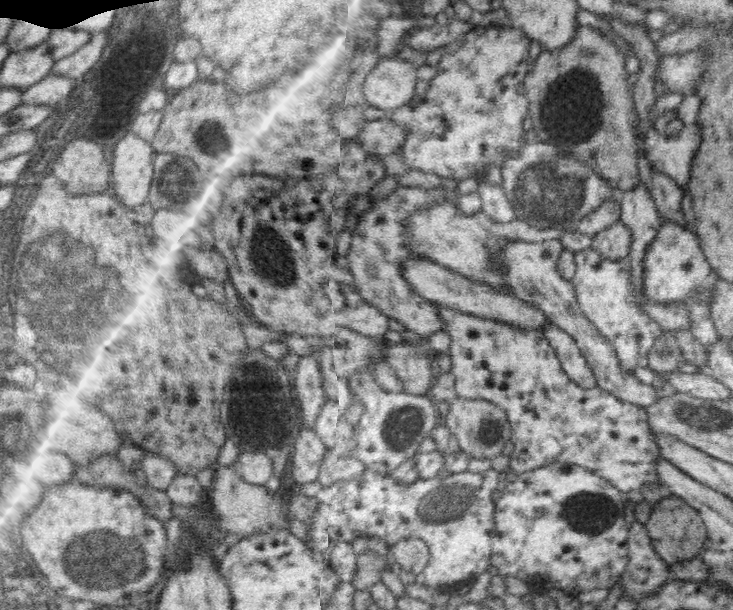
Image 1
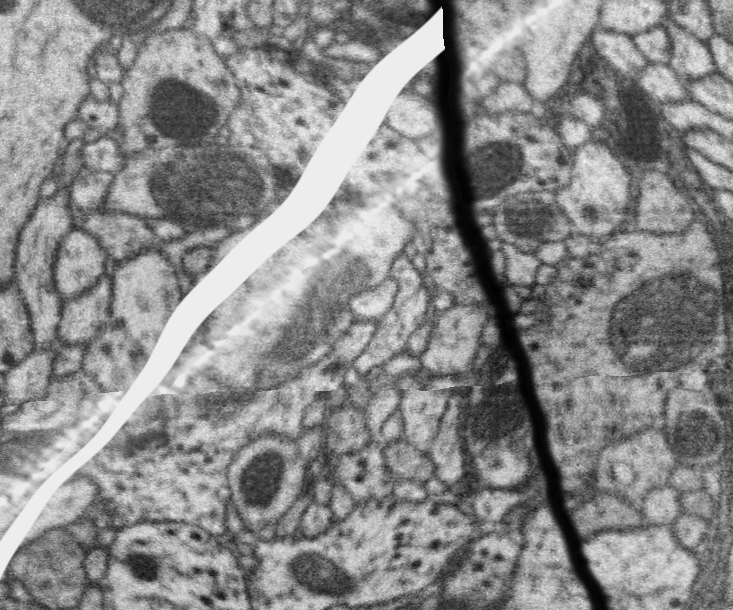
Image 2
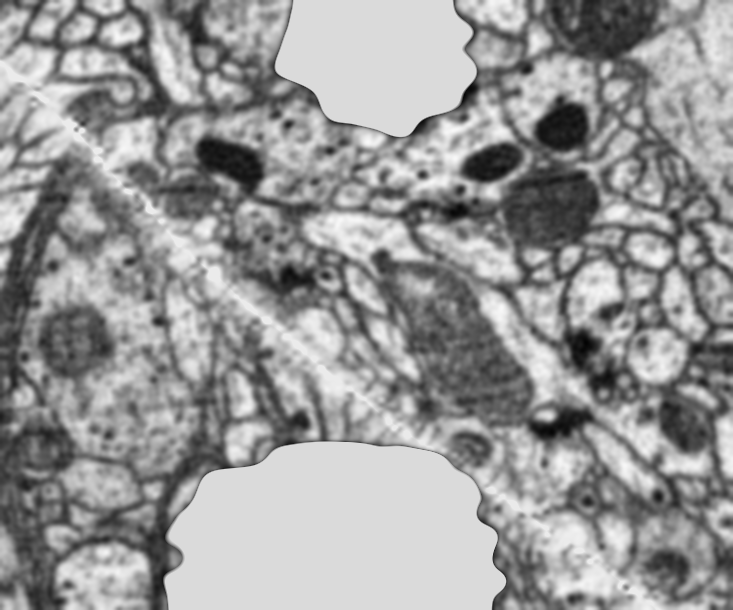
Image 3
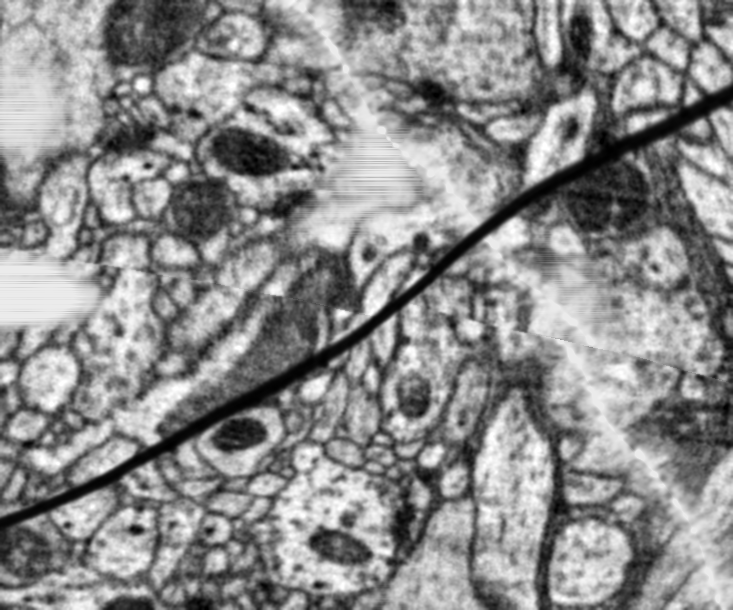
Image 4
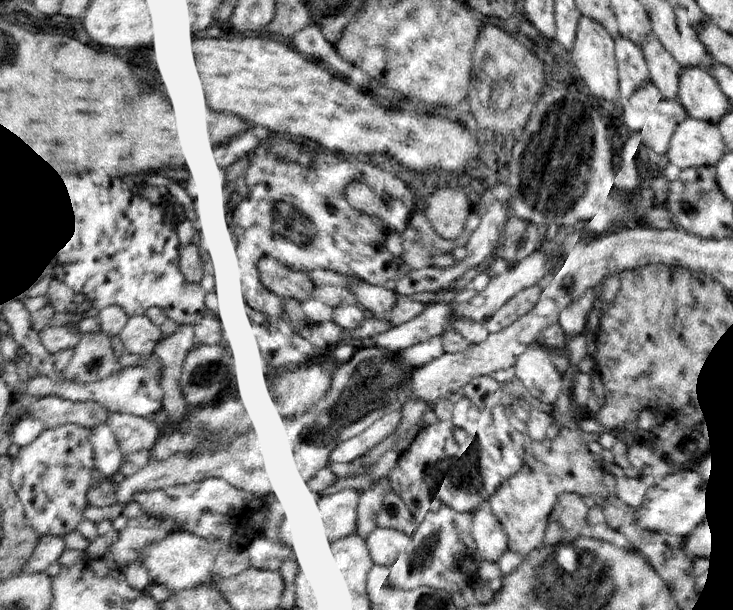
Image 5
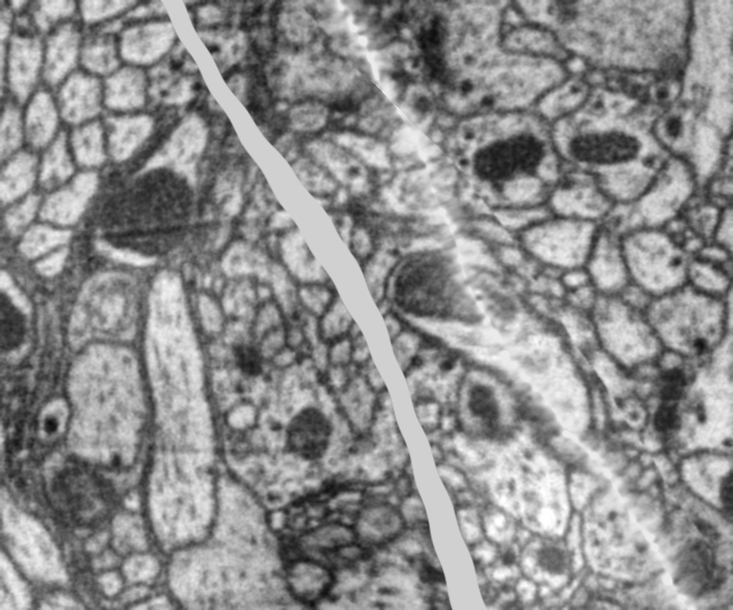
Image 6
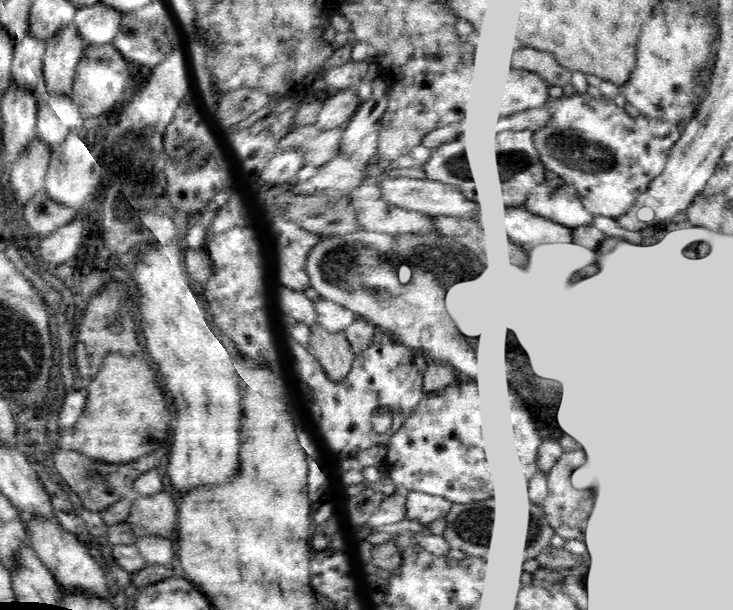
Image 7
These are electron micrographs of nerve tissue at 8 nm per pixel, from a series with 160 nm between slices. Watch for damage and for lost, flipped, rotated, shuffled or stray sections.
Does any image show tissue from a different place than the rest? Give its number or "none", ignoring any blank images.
none

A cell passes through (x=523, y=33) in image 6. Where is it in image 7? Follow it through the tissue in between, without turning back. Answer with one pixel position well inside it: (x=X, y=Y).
(x=544, y=64)

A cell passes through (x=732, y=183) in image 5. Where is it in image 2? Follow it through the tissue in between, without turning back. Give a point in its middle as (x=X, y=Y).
(x=628, y=9)

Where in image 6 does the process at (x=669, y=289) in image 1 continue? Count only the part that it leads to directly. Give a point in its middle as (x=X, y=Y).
(x=665, y=200)

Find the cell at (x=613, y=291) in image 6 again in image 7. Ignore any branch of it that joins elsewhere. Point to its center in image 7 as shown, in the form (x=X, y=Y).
(x=586, y=239)

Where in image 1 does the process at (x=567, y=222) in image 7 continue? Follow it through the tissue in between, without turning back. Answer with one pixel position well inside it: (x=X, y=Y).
(x=675, y=157)

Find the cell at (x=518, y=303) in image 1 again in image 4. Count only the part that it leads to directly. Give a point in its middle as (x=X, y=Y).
(x=377, y=296)

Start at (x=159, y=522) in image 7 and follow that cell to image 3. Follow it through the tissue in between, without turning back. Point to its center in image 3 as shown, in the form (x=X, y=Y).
(x=98, y=485)

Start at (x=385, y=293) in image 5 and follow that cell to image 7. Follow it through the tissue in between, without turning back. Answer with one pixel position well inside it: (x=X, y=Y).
(x=290, y=241)

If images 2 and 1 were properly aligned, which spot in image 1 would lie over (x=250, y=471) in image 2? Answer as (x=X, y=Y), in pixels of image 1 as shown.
(x=498, y=419)

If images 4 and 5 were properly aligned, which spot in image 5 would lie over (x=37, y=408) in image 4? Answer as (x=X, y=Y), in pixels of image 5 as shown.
(x=130, y=568)

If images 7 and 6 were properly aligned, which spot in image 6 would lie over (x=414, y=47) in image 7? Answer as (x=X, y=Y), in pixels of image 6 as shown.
(x=455, y=42)

